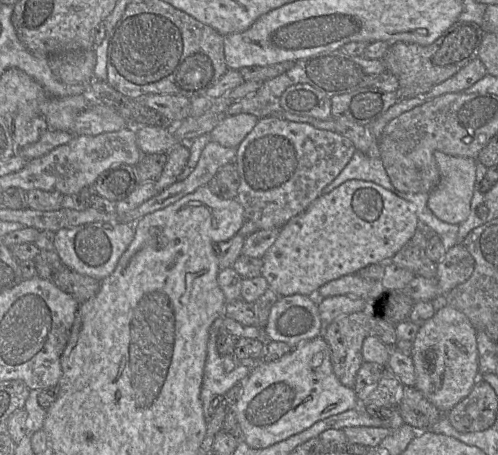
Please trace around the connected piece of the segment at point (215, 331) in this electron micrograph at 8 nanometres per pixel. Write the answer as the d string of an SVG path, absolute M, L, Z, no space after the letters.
M218 317L209 328L207 355L200 390L200 399L206 421L212 417L219 399L234 385L243 382L252 368L237 363L231 372L224 370L222 356L216 348L216 339L222 327L223 317Z

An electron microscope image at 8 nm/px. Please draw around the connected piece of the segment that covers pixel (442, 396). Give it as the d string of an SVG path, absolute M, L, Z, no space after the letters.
M445 305L419 326L411 353L415 386L435 407L447 414L467 397L479 378L476 330L465 314Z

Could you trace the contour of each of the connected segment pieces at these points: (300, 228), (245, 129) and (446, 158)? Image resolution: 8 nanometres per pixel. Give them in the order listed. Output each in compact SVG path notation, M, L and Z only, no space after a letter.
M348 180L327 194L320 195L303 212L280 228L279 236L266 251L261 275L281 297L294 294L314 297L326 283L371 264L391 262L392 257L413 237L419 227L416 206L382 186L364 180Z
M241 113L226 116L211 132L211 141L224 147L237 148L247 134L255 127L259 118Z
M434 152L440 180L429 192L428 208L441 221L460 225L470 214L476 180L476 159Z

